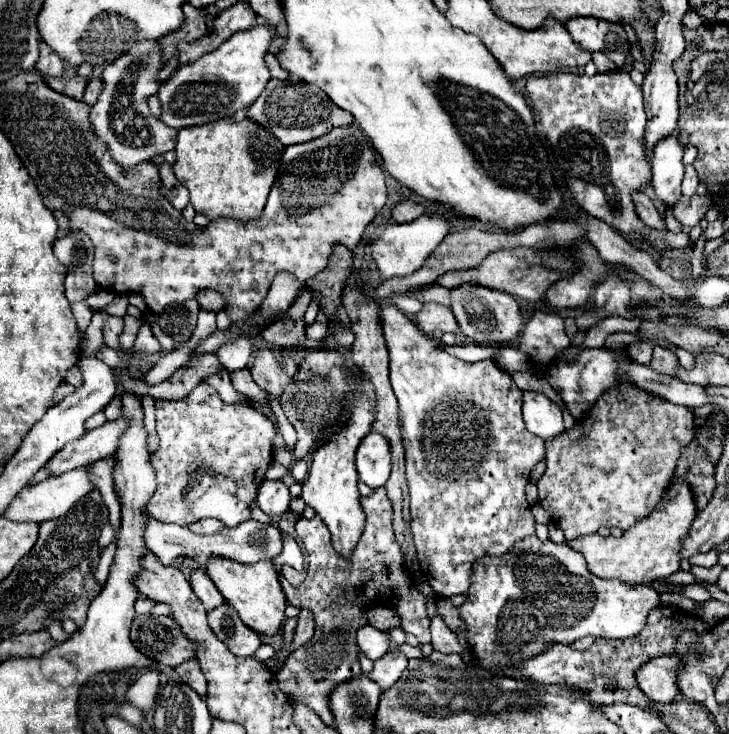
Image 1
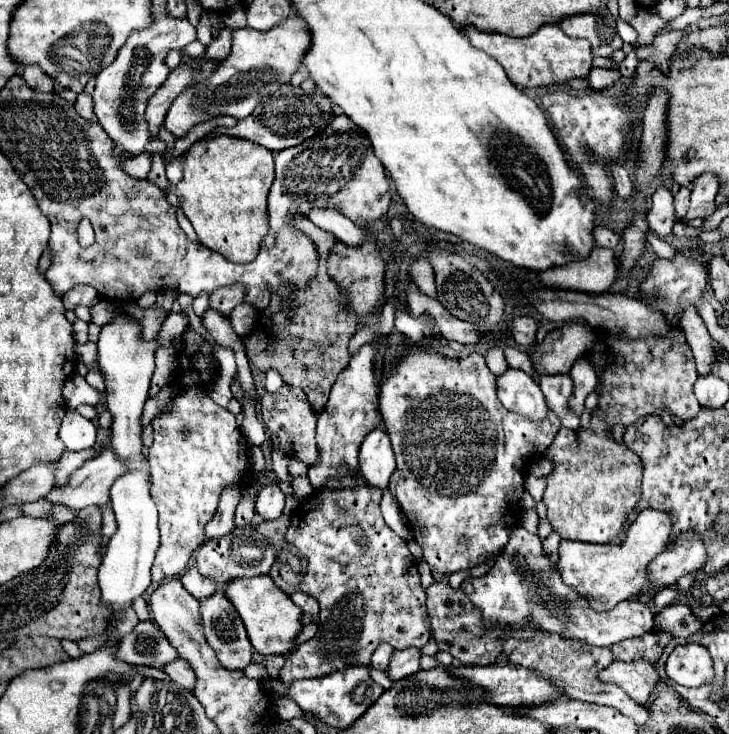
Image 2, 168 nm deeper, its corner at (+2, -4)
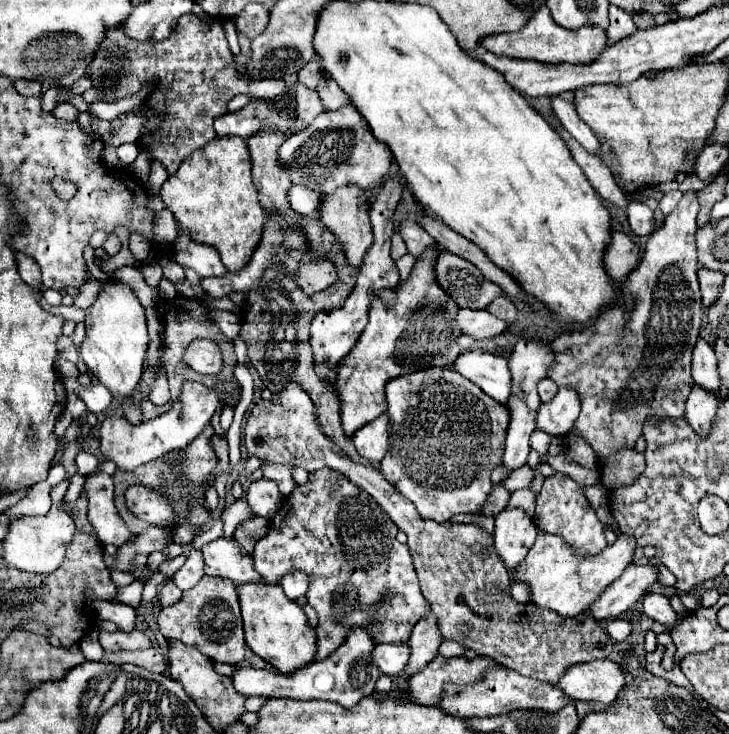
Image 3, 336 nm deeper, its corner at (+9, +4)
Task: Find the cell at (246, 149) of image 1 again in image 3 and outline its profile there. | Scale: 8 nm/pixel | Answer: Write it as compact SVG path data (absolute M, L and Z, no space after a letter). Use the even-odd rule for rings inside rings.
M237 136L217 138L211 144L207 144L207 148L193 152L179 166L179 170L173 176L169 176L169 180L165 180L165 184L161 188L161 200L163 200L165 208L173 212L177 224L189 232L191 240L213 246L219 252L219 256L229 272L239 272L251 260L251 256L261 240L267 214L265 214L265 208L257 200L257 188L251 180L251 158L249 158L245 140L239 140Z

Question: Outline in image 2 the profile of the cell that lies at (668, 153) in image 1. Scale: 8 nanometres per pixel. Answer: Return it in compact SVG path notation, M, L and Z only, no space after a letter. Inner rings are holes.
M660 184L652 194L652 204L648 210L648 226L660 238L668 236L676 224L676 210L674 210L674 194L670 188Z

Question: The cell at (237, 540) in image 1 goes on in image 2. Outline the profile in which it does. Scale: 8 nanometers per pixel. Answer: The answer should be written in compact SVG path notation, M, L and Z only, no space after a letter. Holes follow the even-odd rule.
M252 526L234 528L234 532L230 532L230 536L222 536L218 540L206 540L194 552L194 560L196 560L198 572L202 572L202 576L214 580L216 584L226 584L232 578L240 578L240 576L252 578L252 576L268 574L270 566L276 562L276 548L266 536L256 532L256 528L252 528Z

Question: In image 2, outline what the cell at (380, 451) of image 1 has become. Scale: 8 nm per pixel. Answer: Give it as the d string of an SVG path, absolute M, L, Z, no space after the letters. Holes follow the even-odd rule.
M376 428L360 446L360 474L366 484L386 488L394 470L396 460L388 432L384 428Z

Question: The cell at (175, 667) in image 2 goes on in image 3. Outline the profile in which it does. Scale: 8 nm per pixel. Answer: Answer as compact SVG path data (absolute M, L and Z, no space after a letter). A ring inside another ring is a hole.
M155 648L147 650L133 650L133 652L105 652L105 660L111 664L135 664L149 672L165 672L167 664L163 660L163 654Z

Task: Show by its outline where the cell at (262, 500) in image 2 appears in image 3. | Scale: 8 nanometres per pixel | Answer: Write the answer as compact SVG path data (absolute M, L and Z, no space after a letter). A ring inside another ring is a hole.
M261 478L257 482L251 482L251 486L247 488L247 502L255 516L269 520L281 508L283 496L279 494L277 484L273 480Z

